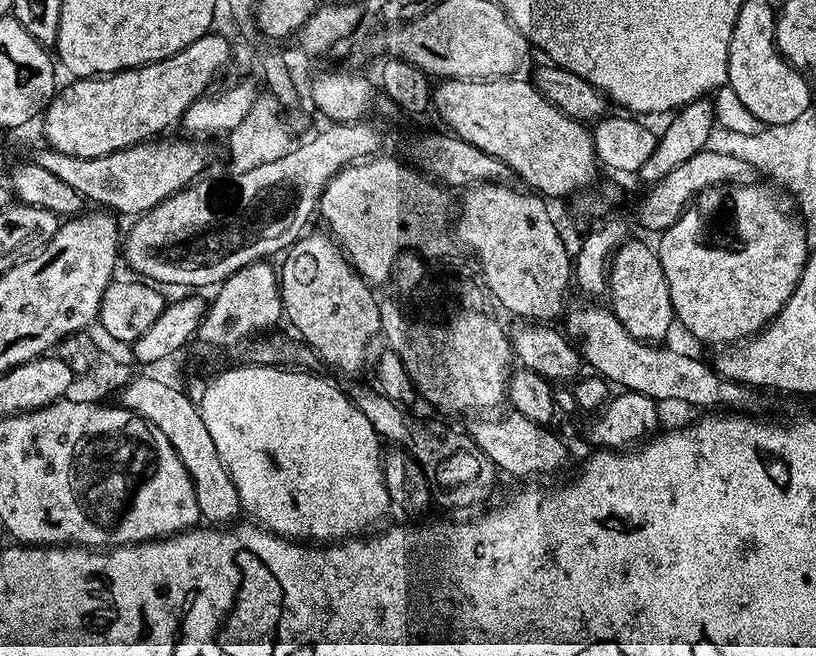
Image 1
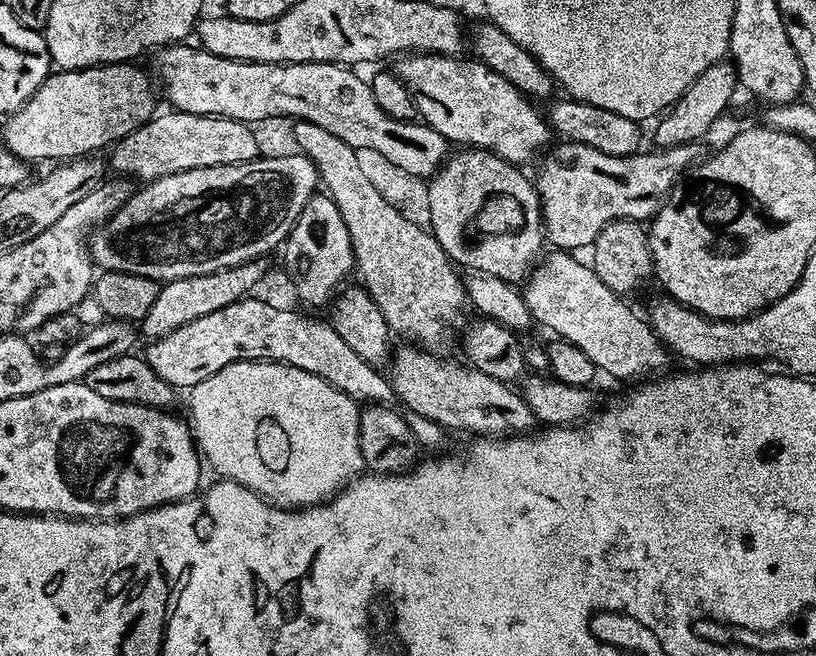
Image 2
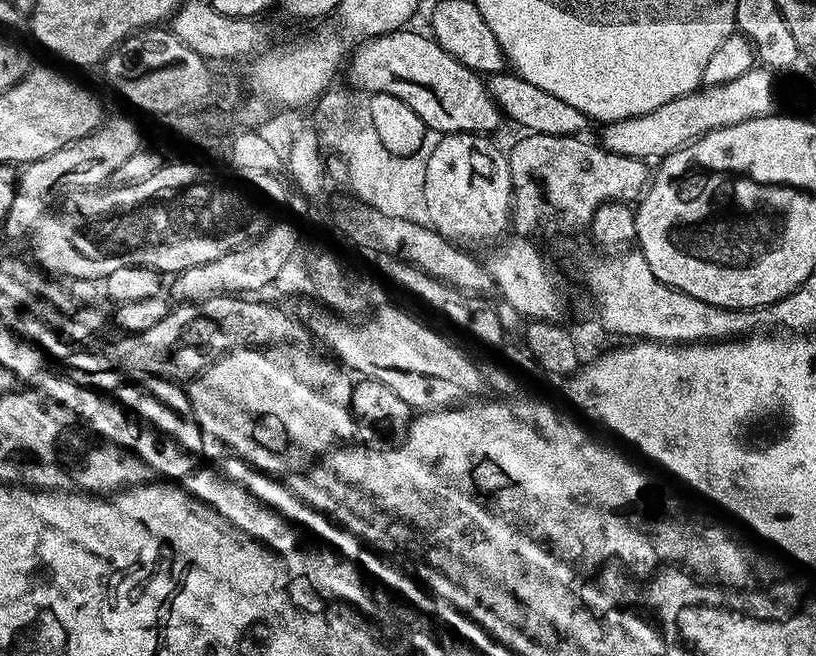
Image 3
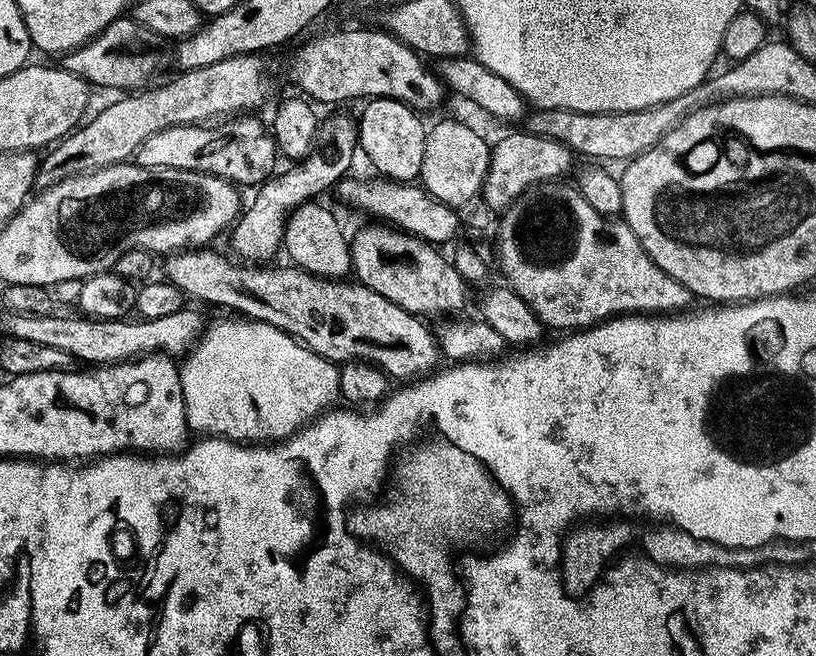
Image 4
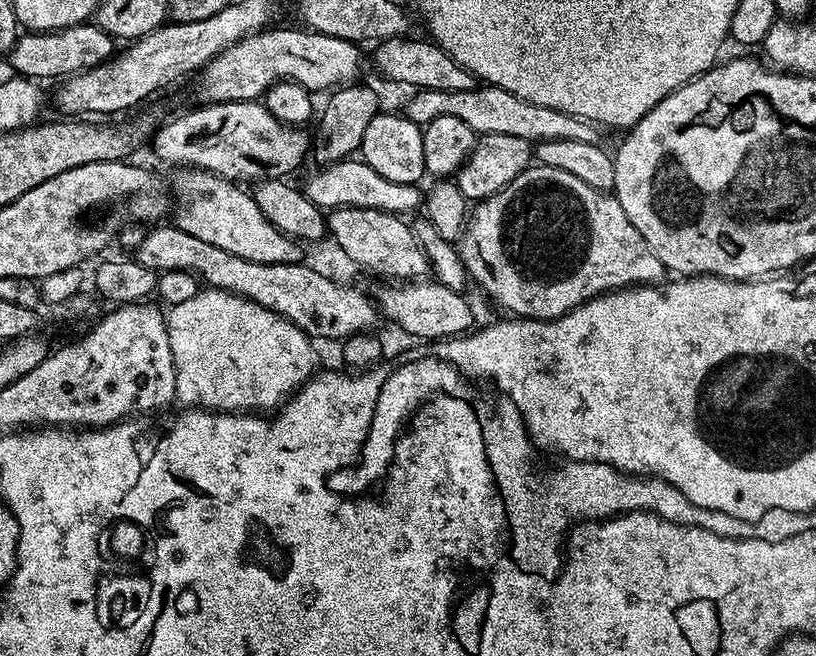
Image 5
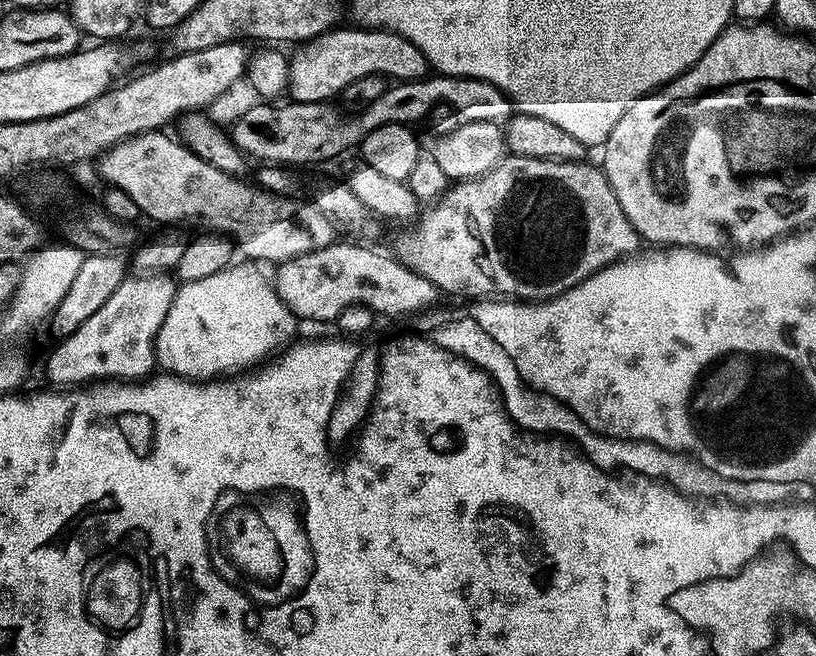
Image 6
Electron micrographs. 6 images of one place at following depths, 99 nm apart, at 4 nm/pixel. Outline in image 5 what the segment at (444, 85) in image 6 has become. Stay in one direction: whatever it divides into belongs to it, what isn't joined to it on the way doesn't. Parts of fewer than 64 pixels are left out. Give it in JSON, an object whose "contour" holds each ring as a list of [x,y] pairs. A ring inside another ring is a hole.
{"contour":[[[481,83],[470,90],[443,92],[442,90],[416,90],[402,108],[403,115],[421,126],[428,124],[439,116],[457,116],[470,126],[474,134],[489,136],[490,134],[510,134],[514,138],[522,138],[529,142],[541,140],[569,140],[570,142],[597,143],[601,138],[601,129],[590,120],[580,116],[566,114],[562,110],[550,110],[550,106],[538,106],[534,102],[526,102],[526,98],[518,98],[518,94],[510,94],[510,90],[502,90],[493,84]],[[235,100],[221,104],[201,103],[173,120],[161,123],[150,145],[160,160],[184,168],[201,168],[233,182],[263,178],[288,178],[310,156],[310,139],[300,126],[283,124],[263,102]]]}

